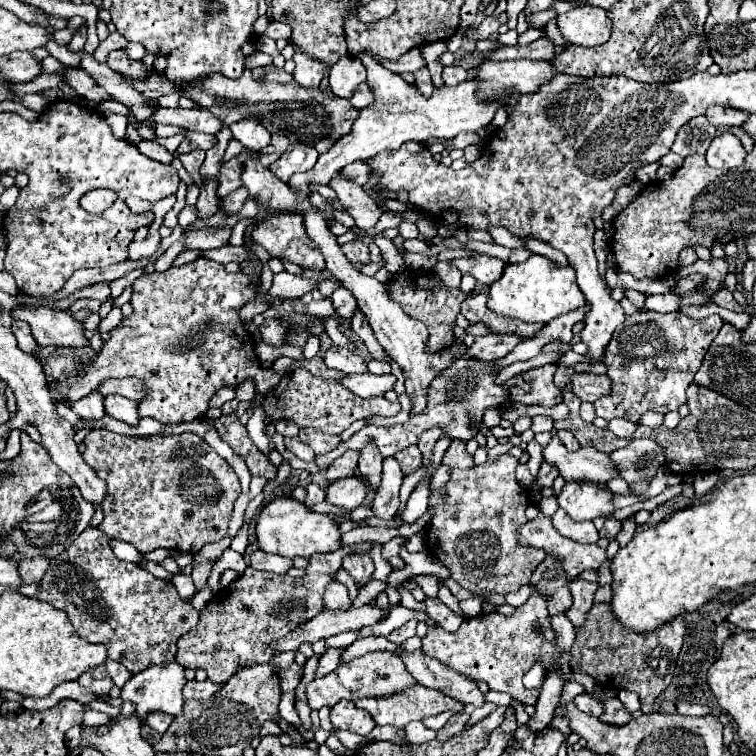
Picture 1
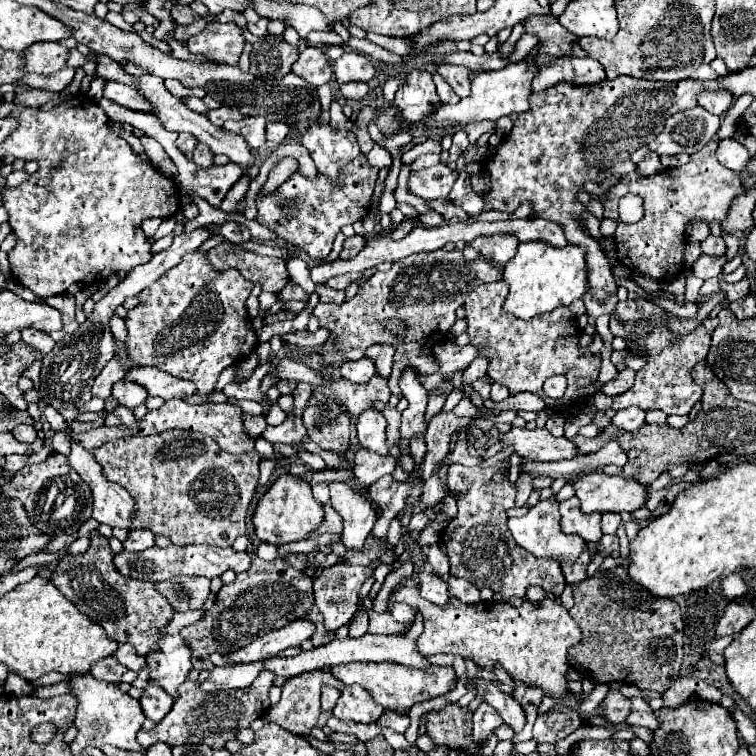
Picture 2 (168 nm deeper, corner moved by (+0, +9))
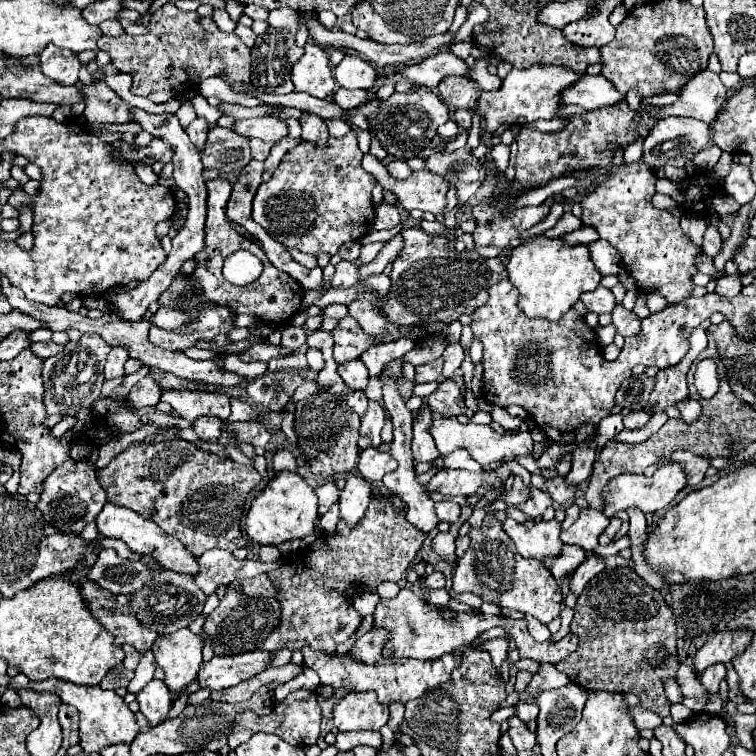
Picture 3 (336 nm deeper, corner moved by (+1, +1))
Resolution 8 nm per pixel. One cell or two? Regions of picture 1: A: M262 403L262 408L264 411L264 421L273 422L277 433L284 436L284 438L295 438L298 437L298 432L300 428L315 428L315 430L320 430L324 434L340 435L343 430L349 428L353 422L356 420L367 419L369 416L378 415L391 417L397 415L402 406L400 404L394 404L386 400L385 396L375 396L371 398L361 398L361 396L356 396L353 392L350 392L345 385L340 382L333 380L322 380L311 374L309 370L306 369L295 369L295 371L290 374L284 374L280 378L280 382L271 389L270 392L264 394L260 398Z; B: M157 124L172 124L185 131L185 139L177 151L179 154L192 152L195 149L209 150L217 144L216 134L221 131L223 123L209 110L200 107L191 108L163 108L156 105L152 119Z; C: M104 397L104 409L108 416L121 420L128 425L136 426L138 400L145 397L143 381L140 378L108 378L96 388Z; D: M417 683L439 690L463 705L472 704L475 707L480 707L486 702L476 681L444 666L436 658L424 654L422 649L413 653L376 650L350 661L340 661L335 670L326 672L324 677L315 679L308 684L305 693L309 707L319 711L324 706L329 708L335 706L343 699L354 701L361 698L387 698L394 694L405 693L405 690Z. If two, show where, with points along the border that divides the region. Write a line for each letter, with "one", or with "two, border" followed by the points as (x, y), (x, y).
A: two, border (274, 423), (278, 419), (287, 419), (291, 420), (299, 428)
B: two, border (185, 132), (191, 130), (212, 133), (214, 135)
C: two, border (104, 397), (110, 394), (120, 394), (137, 401)
D: two, border (398, 653), (408, 672), (418, 682)

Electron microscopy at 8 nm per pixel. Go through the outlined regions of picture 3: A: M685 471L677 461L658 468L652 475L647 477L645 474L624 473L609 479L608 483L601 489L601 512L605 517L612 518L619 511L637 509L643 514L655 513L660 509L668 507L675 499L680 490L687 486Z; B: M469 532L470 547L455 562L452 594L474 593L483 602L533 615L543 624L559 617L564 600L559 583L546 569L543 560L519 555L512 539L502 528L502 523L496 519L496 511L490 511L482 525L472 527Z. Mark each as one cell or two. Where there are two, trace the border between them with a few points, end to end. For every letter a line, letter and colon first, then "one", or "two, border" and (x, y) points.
A: one
B: one

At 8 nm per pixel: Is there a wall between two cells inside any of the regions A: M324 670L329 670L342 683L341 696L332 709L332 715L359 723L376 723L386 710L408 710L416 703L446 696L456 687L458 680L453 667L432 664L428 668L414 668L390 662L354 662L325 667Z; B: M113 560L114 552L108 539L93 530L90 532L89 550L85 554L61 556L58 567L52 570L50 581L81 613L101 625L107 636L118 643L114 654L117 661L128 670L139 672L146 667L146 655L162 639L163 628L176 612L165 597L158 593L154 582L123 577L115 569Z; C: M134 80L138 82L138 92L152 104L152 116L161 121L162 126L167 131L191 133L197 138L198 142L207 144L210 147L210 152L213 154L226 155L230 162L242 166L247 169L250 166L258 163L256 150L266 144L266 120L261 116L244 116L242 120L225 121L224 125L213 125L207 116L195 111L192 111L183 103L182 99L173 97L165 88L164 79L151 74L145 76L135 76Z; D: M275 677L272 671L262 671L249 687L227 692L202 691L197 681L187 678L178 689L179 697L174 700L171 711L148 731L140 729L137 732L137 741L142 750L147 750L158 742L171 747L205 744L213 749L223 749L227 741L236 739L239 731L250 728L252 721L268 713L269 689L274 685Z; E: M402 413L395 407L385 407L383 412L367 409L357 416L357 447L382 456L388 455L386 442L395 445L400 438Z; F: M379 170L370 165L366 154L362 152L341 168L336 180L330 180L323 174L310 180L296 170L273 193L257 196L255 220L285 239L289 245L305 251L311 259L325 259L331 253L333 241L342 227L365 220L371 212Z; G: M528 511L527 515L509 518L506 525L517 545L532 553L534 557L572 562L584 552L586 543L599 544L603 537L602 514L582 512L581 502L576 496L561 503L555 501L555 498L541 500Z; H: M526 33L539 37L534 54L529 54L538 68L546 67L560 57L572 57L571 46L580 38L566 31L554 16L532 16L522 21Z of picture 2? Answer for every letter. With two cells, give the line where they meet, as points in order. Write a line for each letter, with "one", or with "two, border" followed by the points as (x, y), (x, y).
A: two, border (342, 686), (358, 684), (386, 709)
B: two, border (118, 644), (120, 642), (128, 642), (137, 653), (145, 656)
C: two, border (221, 127), (238, 133), (254, 153)
D: one
E: two, border (383, 412), (382, 414), (386, 422), (386, 441)
F: one
G: two, border (560, 503), (559, 527), (566, 533), (577, 534), (586, 542)
H: one

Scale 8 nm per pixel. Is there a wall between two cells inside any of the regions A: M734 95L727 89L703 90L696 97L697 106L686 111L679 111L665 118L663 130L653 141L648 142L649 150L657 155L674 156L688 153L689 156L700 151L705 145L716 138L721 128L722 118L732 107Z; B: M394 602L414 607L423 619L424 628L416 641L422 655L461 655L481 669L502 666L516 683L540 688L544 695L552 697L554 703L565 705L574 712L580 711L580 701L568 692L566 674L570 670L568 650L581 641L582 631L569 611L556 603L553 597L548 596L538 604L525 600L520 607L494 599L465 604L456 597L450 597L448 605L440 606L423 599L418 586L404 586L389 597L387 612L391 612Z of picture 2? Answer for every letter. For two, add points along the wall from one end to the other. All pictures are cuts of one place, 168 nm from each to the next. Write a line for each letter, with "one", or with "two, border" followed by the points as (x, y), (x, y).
A: two, border (697, 106), (700, 105), (707, 111), (722, 117)
B: one

